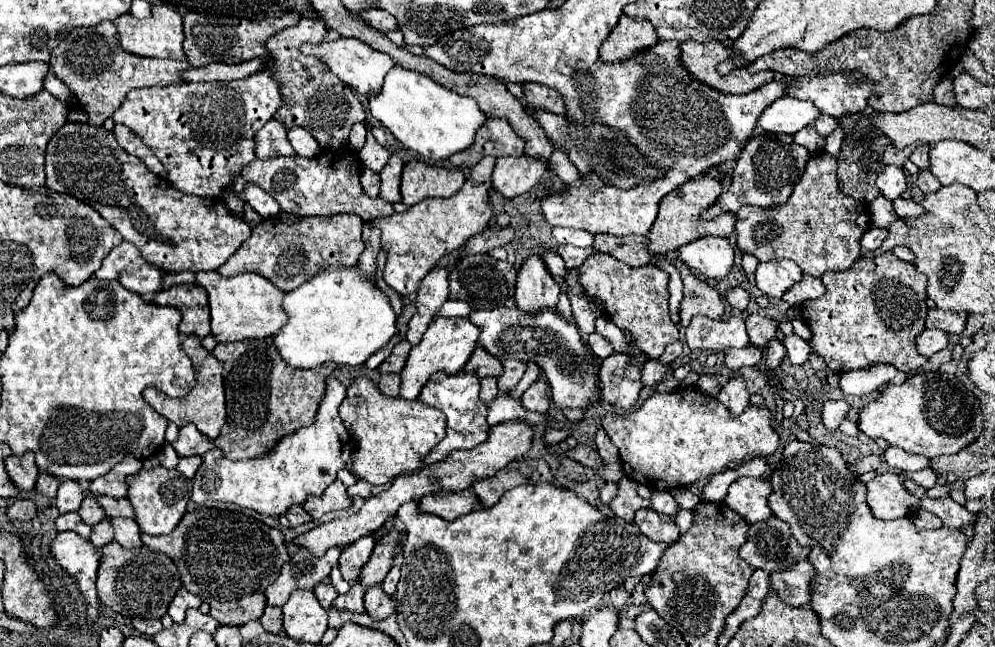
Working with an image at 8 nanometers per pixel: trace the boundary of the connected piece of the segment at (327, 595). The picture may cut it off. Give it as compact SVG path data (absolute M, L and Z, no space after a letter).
M321 583L321 585L315 587L315 597L319 599L319 603L321 603L323 609L329 609L331 603L333 603L333 599L335 599L337 595L339 595L339 593L337 593L337 589L335 589L331 583L329 583L329 585Z

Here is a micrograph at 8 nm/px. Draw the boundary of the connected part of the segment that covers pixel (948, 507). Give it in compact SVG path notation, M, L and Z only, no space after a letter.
M943 497L943 499L935 499L931 501L931 505L921 505L923 509L927 509L929 513L935 513L945 527L955 527L961 529L969 523L975 521L975 515L969 513L963 505L955 503L951 497Z

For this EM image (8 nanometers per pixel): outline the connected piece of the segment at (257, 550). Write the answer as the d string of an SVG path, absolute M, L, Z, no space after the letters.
M213 507L189 511L169 535L149 537L141 533L141 539L149 549L173 559L181 573L183 587L207 601L211 605L209 613L221 625L245 625L251 619L259 619L267 607L265 587L277 579L285 561L289 561L287 545L279 529L261 523L241 523L237 511Z

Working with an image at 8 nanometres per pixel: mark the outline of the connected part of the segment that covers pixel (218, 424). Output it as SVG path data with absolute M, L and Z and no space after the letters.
M185 337L183 341L183 347L185 347L185 353L191 357L193 361L193 367L195 367L195 379L197 379L197 385L185 395L185 397L179 397L179 399L173 399L169 395L163 395L159 393L159 389L155 387L149 387L143 391L143 397L145 401L149 401L149 405L159 413L163 415L165 419L173 421L177 427L183 427L185 423L195 423L197 429L207 435L209 439L215 439L219 435L219 429L225 425L225 419L227 419L227 411L225 411L225 393L223 393L223 365L221 361L217 361L203 345L201 345L201 339L199 337Z

